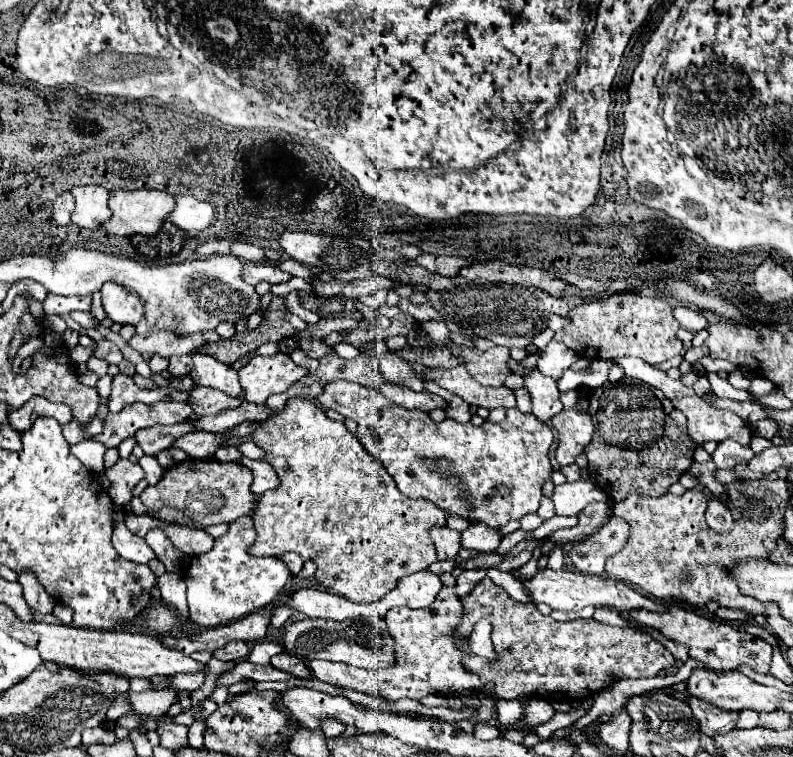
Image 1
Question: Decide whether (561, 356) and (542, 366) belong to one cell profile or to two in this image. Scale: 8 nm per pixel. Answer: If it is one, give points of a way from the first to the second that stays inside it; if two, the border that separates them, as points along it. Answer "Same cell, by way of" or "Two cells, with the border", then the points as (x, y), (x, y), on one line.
Same cell, by way of (552, 360)

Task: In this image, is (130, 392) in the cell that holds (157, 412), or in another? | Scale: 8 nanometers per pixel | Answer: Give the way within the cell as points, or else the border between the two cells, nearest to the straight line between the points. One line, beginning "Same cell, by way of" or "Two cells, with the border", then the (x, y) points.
Two cells, with the border (109, 412), (111, 414), (119, 414), (120, 411), (124, 410), (124, 407), (131, 406), (132, 403), (152, 404), (167, 400)

